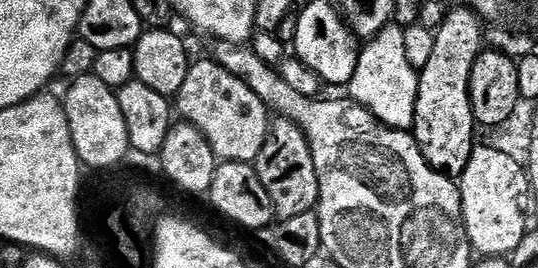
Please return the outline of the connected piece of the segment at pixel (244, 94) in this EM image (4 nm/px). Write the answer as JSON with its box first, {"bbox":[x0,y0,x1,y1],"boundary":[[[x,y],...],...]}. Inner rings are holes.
{"bbox":[173,59,269,162],"boundary":[[[214,59],[199,60],[188,67],[183,84],[173,96],[173,108],[203,135],[212,153],[223,162],[251,162],[261,149],[269,119],[268,109],[249,90],[247,83],[225,70]]]}

